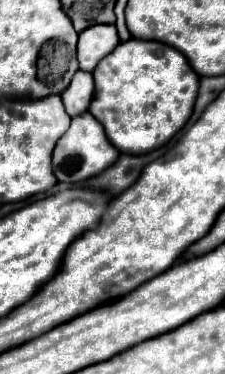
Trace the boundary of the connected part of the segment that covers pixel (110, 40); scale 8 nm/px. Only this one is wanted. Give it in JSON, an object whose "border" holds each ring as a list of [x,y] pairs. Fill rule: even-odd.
{"border":[[[96,24],[86,28],[78,40],[78,62],[80,70],[94,72],[98,62],[118,46],[118,34],[112,24]]]}

